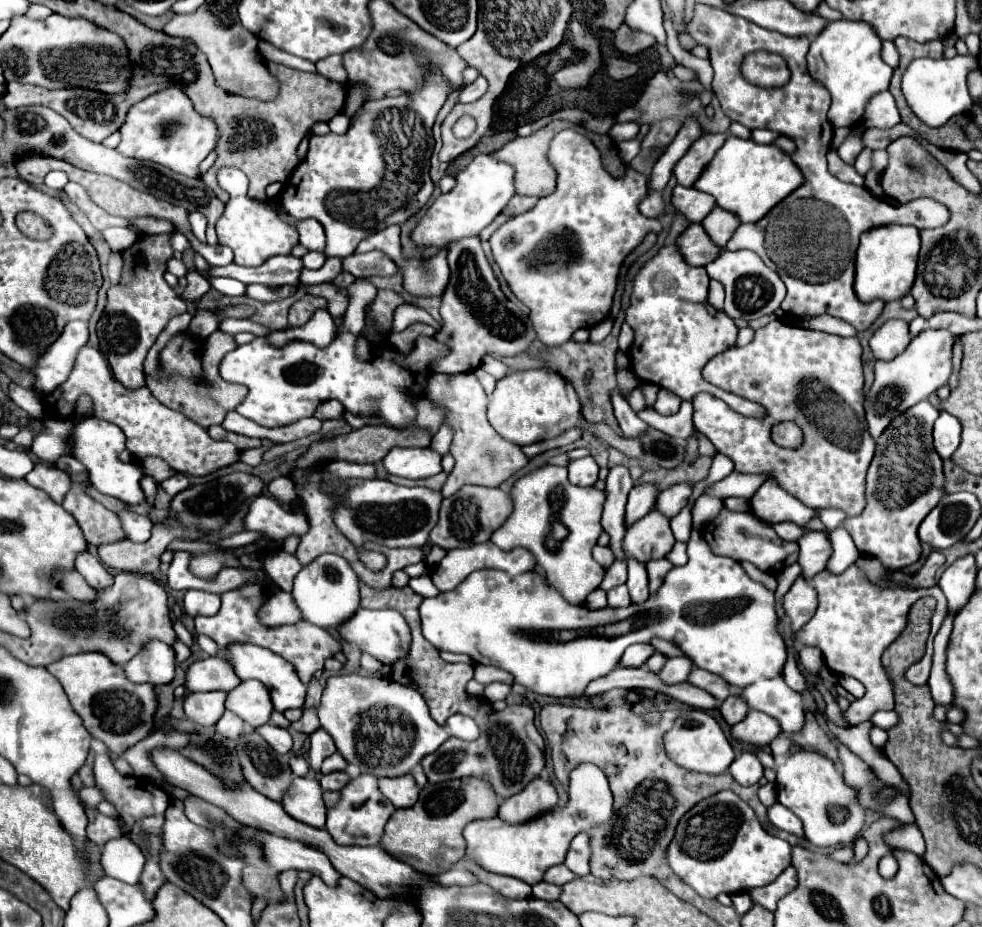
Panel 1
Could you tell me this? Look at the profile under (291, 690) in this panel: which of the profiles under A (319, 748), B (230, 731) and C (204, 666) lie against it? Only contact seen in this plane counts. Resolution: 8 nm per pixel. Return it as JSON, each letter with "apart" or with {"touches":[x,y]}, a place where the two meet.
{"A":"apart","B":"apart","C":{"touches":[230,666]}}

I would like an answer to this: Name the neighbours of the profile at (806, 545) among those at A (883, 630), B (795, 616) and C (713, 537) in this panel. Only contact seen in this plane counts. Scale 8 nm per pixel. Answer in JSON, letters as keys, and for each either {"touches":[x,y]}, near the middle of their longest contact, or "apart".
{"A":{"touches":[815,574]},"B":{"touches":[805,579]},"C":{"touches":[798,551]}}

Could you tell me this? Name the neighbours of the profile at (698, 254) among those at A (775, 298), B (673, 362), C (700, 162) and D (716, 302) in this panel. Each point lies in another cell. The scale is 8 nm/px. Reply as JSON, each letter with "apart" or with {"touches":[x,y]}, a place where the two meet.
{"A":{"touches":[713,259]},"B":{"touches":[685,261]},"C":"apart","D":"apart"}

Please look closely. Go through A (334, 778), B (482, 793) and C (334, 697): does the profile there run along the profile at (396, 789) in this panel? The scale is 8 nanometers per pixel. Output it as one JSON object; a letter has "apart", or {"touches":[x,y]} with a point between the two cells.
{"A":"apart","B":{"touches":[413,804]},"C":{"touches":[394,777]}}

